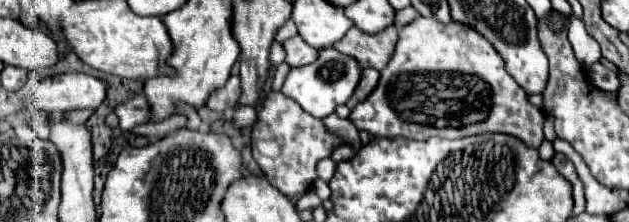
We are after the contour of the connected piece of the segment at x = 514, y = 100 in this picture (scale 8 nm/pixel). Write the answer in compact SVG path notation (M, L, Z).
M416 18L414 22L400 28L400 38L392 60L380 72L380 82L376 90L360 102L348 116L358 130L366 130L372 136L404 136L412 140L438 138L464 138L484 132L504 132L518 136L526 146L538 148L544 140L544 112L528 102L528 94L518 88L518 82L506 72L502 56L494 52L494 46L484 40L480 32L458 22L438 24L438 20Z

